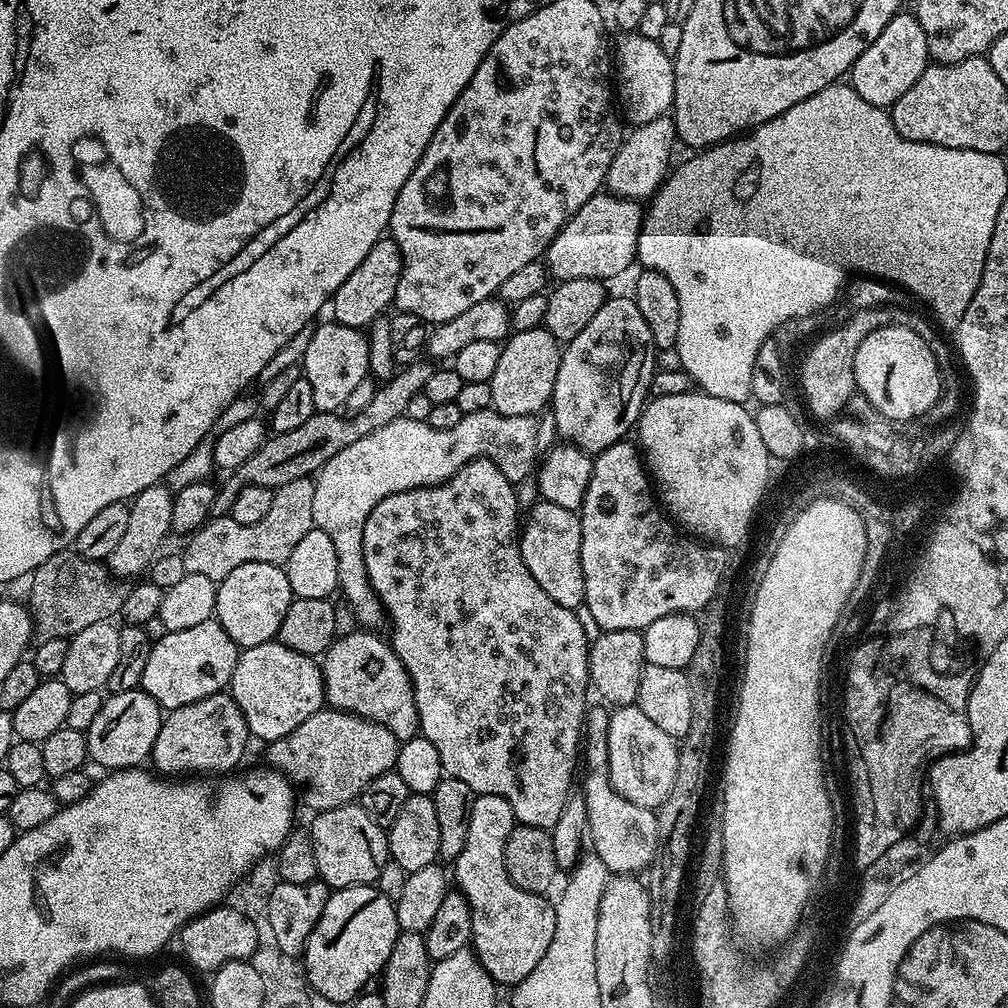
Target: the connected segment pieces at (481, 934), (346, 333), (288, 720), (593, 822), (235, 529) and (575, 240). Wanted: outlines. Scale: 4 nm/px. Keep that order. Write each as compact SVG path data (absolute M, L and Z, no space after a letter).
M477 796L470 814L466 846L454 861L454 884L466 898L472 915L470 947L497 985L515 986L542 961L554 936L553 901L538 893L519 889L507 876L503 850L514 827L510 802L497 796Z
M335 322L327 323L317 323L312 328L310 346L306 346L302 361L302 374L310 382L316 410L339 413L340 407L343 409L347 405L354 386L358 386L358 382L362 382L369 375L368 338L361 329Z
M269 642L262 646L243 649L234 666L230 691L246 718L249 733L255 739L257 736L262 742L280 739L284 735L290 734L296 726L300 726L302 722L306 721L306 718L310 718L316 711L323 709L326 704L324 673L321 665L313 657L298 654L298 650L290 650L290 646L279 642Z
M597 705L587 709L582 733L582 762L586 764L586 770L582 772L584 782L580 785L580 791L587 808L588 840L591 849L597 852L612 874L638 874L651 867L655 861L659 848L657 818L653 809L638 806L614 790L609 776L608 728L611 711L605 705Z
M312 476L294 478L286 486L275 489L270 502L270 510L258 522L239 524L231 514L212 516L206 523L187 537L184 548L184 569L187 574L202 574L205 578L221 581L230 570L246 562L270 562L287 565L294 546L314 526L314 486Z
M601 190L582 206L558 230L558 234L548 244L546 267L553 281L570 278L594 278L611 282L620 276L631 264L637 263L636 247L638 234L644 224L644 212L635 200L623 200Z

